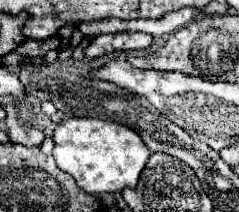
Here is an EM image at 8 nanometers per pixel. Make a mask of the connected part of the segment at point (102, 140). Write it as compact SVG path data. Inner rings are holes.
M73 117L65 119L57 125L57 129L53 133L53 141L55 141L53 157L55 157L57 167L63 169L65 173L69 173L85 193L113 193L113 191L123 191L125 187L135 189L137 179L151 155L151 151L143 143L143 139L133 129L129 129L121 123L103 121L103 119L73 119Z

